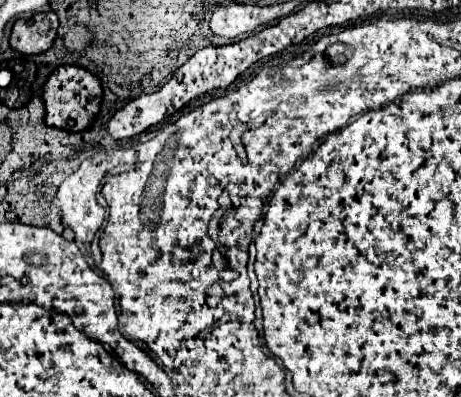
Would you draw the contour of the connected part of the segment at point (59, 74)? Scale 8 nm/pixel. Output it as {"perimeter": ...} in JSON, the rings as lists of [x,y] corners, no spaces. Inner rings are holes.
{"perimeter":[[[59,66],[49,76],[43,88],[43,100],[47,110],[45,122],[47,126],[57,126],[67,132],[83,132],[93,124],[95,116],[99,114],[101,98],[103,98],[103,86],[97,76],[79,66]]]}

